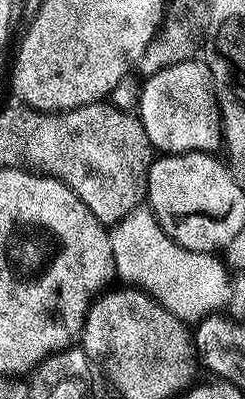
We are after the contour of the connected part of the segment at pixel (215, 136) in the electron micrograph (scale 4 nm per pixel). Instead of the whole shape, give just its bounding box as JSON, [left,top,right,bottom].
[137,59,223,154]

